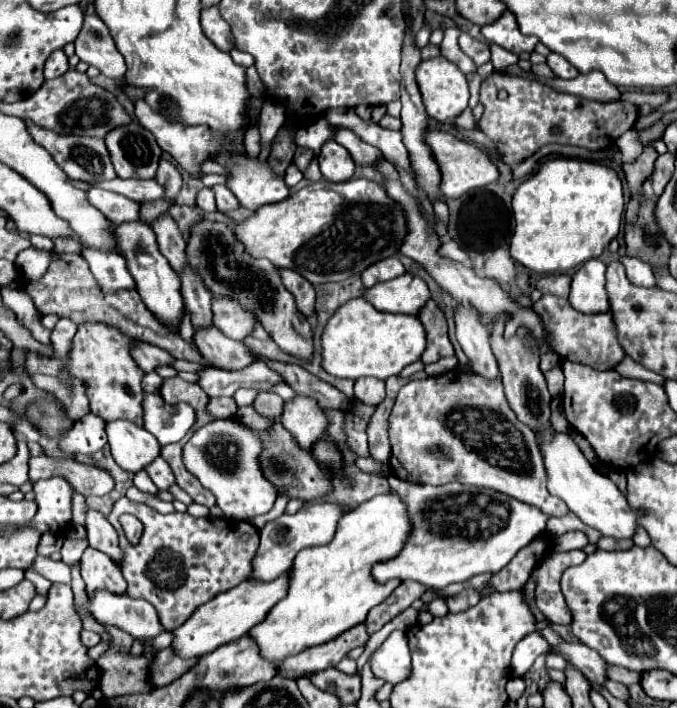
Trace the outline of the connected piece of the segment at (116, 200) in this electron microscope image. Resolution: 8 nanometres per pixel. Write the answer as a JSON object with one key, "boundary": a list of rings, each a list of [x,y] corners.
{"boundary":[[[93,187],[87,193],[87,199],[93,207],[97,207],[113,225],[119,223],[131,223],[131,221],[139,221],[139,203],[113,193],[113,191],[105,191],[105,189],[97,189]]]}

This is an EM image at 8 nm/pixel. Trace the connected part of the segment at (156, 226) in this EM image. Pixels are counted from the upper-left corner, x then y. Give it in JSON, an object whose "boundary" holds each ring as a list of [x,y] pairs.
{"boundary":[[[169,213],[159,215],[153,223],[151,229],[157,235],[157,243],[159,243],[159,251],[167,257],[167,261],[171,263],[171,267],[179,267],[179,263],[183,263],[183,255],[185,255],[185,239],[175,223],[175,219]]]}

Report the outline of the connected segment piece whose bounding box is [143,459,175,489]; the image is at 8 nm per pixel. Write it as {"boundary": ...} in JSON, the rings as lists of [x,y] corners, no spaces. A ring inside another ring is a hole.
{"boundary":[[[161,459],[161,463],[149,463],[147,467],[143,467],[147,471],[147,475],[151,477],[151,481],[159,487],[159,489],[169,489],[171,483],[175,483],[173,471],[169,467],[169,463],[165,463]]]}

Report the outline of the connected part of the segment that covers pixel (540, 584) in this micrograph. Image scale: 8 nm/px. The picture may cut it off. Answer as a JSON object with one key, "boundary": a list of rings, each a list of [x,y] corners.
{"boundary":[[[567,551],[567,553],[549,553],[541,559],[541,563],[531,571],[531,579],[535,581],[535,605],[551,623],[569,625],[571,611],[561,595],[559,581],[563,571],[571,565],[579,565],[587,559],[585,551]]]}

